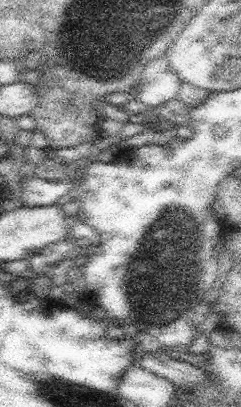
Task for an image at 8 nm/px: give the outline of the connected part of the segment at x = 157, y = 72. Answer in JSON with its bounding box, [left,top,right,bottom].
[134,54,183,110]

